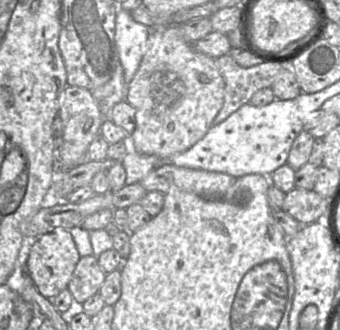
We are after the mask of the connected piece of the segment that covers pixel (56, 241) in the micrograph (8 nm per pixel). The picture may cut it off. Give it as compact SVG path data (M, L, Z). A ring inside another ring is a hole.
M55 228L31 242L26 261L26 273L39 293L52 300L68 287L80 257L70 231L64 228Z

